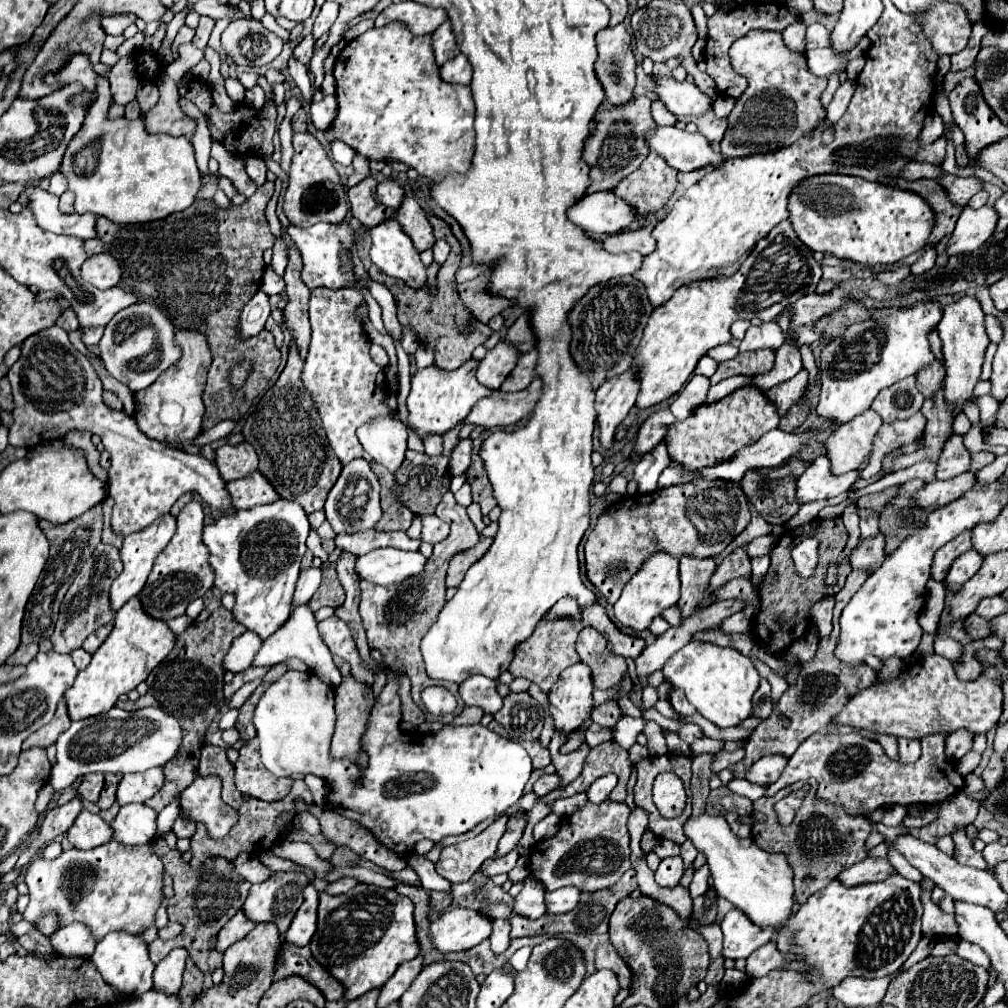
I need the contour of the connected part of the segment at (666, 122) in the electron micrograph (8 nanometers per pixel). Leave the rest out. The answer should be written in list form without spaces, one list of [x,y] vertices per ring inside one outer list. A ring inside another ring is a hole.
[[[652,101],[652,117],[659,126],[671,126],[678,122],[675,115],[670,113],[660,101]]]

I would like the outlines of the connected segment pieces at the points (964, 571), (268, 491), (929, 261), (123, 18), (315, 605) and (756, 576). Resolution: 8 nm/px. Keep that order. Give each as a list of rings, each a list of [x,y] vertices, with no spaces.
[[[975,549],[971,551],[965,551],[961,557],[957,557],[945,577],[945,583],[959,583],[963,585],[965,581],[969,581],[981,567],[983,563],[983,557],[981,553],[977,553]]]
[[[259,471],[251,473],[249,477],[245,477],[241,481],[227,483],[227,489],[233,497],[235,509],[251,509],[255,505],[267,505],[267,503],[281,499],[277,489]]]
[[[929,249],[917,263],[911,265],[911,273],[919,275],[919,273],[927,273],[927,269],[931,269],[935,265],[935,249]]]
[[[121,13],[121,15],[111,15],[111,17],[105,17],[101,23],[103,23],[103,29],[105,29],[105,33],[107,35],[123,35],[123,31],[131,25],[131,23],[135,23],[135,19],[137,19],[137,15],[133,15],[133,13]]]
[[[333,567],[323,569],[323,581],[321,587],[317,589],[317,593],[311,597],[311,601],[307,603],[313,611],[317,611],[319,607],[339,607],[345,601],[345,591],[337,579],[337,573]]]
[[[770,555],[751,559],[751,565],[753,579],[757,583],[760,578],[768,572],[770,566]]]

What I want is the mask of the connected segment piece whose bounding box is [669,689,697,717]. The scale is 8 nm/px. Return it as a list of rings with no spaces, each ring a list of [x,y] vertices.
[[[673,689],[673,691],[671,691],[671,695],[669,695],[669,703],[671,703],[673,709],[675,709],[677,713],[681,713],[683,717],[685,717],[685,715],[693,715],[693,713],[697,711],[697,709],[685,699],[685,695],[679,693],[679,689]]]

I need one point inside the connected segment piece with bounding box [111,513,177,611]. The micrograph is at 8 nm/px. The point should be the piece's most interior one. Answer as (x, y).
(140, 549)

